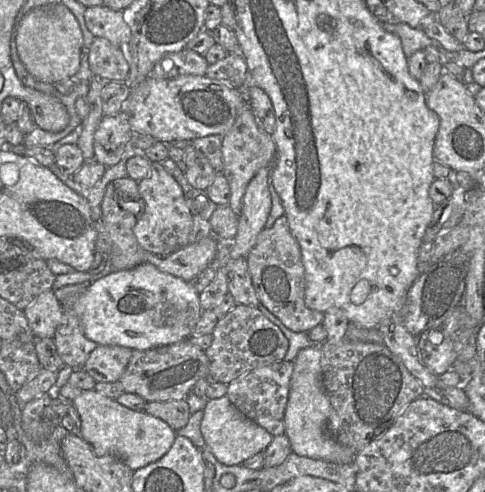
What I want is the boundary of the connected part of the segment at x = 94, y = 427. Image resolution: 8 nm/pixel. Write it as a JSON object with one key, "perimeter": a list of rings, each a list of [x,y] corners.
{"perimeter":[[[95,390],[82,391],[74,400],[81,420],[80,436],[98,456],[112,455],[133,471],[162,458],[177,436],[166,422],[145,411],[136,412]]]}

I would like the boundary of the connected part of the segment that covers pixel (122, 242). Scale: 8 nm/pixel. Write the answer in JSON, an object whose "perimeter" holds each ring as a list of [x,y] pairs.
{"perimeter":[[[114,182],[106,186],[101,211],[104,227],[111,239],[110,263],[114,271],[133,269],[144,263],[144,253],[150,253],[139,245],[133,232],[137,219],[145,209],[145,201],[139,201],[139,213],[133,215],[118,204]]]}

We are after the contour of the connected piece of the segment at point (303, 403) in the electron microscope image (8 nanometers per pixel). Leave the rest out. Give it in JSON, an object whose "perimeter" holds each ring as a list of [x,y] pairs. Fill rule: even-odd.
{"perimeter":[[[314,345],[300,350],[293,360],[294,370],[290,379],[288,401],[284,413],[285,435],[289,439],[294,454],[345,465],[354,462],[357,453],[337,443],[327,431],[331,405],[321,382],[321,358],[321,345]]]}

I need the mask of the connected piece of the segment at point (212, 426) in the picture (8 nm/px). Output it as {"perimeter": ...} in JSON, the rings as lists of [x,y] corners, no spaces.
{"perimeter":[[[225,395],[208,400],[201,421],[201,433],[216,459],[227,466],[242,464],[248,458],[263,452],[273,440],[264,428],[246,418],[239,412]]]}

